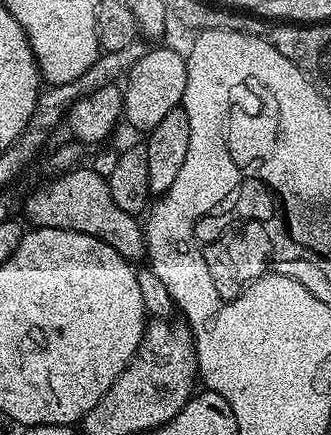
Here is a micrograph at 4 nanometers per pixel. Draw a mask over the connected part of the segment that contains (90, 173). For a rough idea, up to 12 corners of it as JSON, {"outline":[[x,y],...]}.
{"outline":[[91,167],[56,175],[24,209],[37,229],[94,235],[145,260],[143,224]]}

